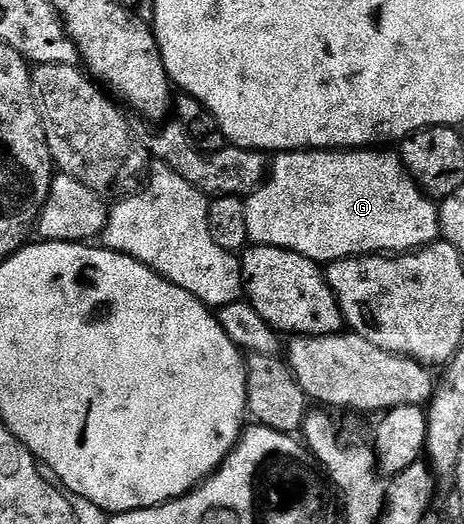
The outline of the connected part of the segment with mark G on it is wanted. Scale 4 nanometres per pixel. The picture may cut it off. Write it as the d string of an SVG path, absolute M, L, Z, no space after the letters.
M303 150L300 152L277 153L268 168L269 178L263 180L244 200L249 239L255 245L267 244L273 248L283 248L315 262L349 260L352 256L369 256L371 254L401 254L413 252L419 248L425 248L427 244L435 243L440 236L439 205L431 200L419 188L417 182L410 177L405 164L402 162L401 155L397 151L382 151L386 150Z

